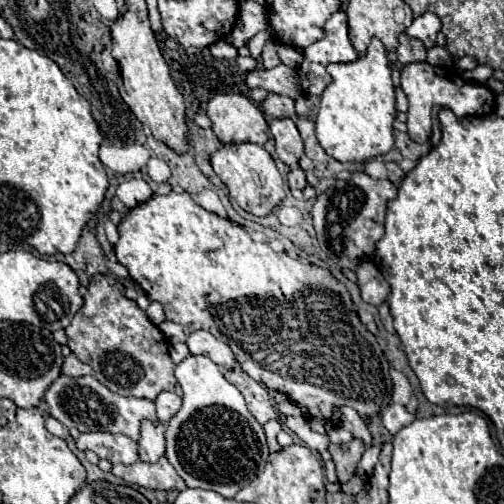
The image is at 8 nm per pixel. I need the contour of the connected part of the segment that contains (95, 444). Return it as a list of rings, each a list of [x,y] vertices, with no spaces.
[[[88,432],[76,438],[78,450],[92,450],[112,464],[134,464],[138,460],[138,444],[124,434]]]

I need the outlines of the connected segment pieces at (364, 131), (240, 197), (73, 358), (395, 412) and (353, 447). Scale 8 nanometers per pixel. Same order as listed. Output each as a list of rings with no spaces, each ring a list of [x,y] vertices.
[[[378,38],[368,46],[364,58],[350,64],[330,64],[332,84],[324,90],[316,114],[316,138],[324,152],[338,162],[366,162],[392,150],[392,122],[396,116],[394,86],[388,54]]]
[[[228,144],[212,154],[212,166],[220,180],[226,184],[228,194],[240,204],[240,208],[254,216],[268,216],[286,198],[284,180],[272,156],[258,144]]]
[[[70,354],[64,358],[64,364],[62,364],[62,372],[66,376],[72,376],[72,378],[78,378],[78,376],[86,376],[86,374],[92,374],[92,366],[90,364],[84,364],[78,360],[76,354]]]
[[[390,404],[384,412],[382,412],[382,424],[390,434],[396,434],[402,426],[408,426],[410,422],[414,422],[416,416],[410,414],[404,406],[398,404]]]
[[[352,438],[346,444],[330,444],[328,450],[336,464],[340,484],[348,482],[356,474],[356,464],[360,462],[360,458],[364,454],[364,442],[358,438]]]

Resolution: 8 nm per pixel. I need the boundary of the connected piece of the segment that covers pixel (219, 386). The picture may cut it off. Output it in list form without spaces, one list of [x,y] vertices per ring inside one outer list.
[[[188,354],[176,366],[176,378],[184,396],[182,408],[166,426],[166,458],[186,486],[214,490],[226,498],[234,498],[266,466],[270,452],[262,424],[248,412],[240,390],[222,376],[210,358]]]

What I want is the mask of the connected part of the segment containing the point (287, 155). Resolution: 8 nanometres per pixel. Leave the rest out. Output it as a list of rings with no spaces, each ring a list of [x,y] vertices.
[[[290,118],[272,120],[270,130],[272,130],[272,136],[276,140],[278,158],[284,164],[288,164],[290,168],[298,166],[298,160],[304,154],[304,144],[302,144],[302,138],[300,138],[296,124]]]

